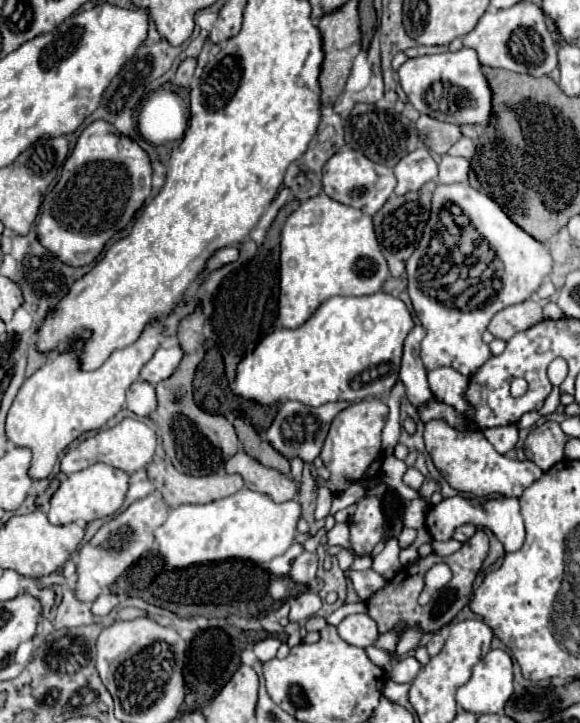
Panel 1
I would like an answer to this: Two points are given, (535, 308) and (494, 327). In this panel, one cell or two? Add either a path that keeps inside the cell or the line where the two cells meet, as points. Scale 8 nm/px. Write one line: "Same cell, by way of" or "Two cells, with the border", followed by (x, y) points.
Same cell, by way of (500, 318)

